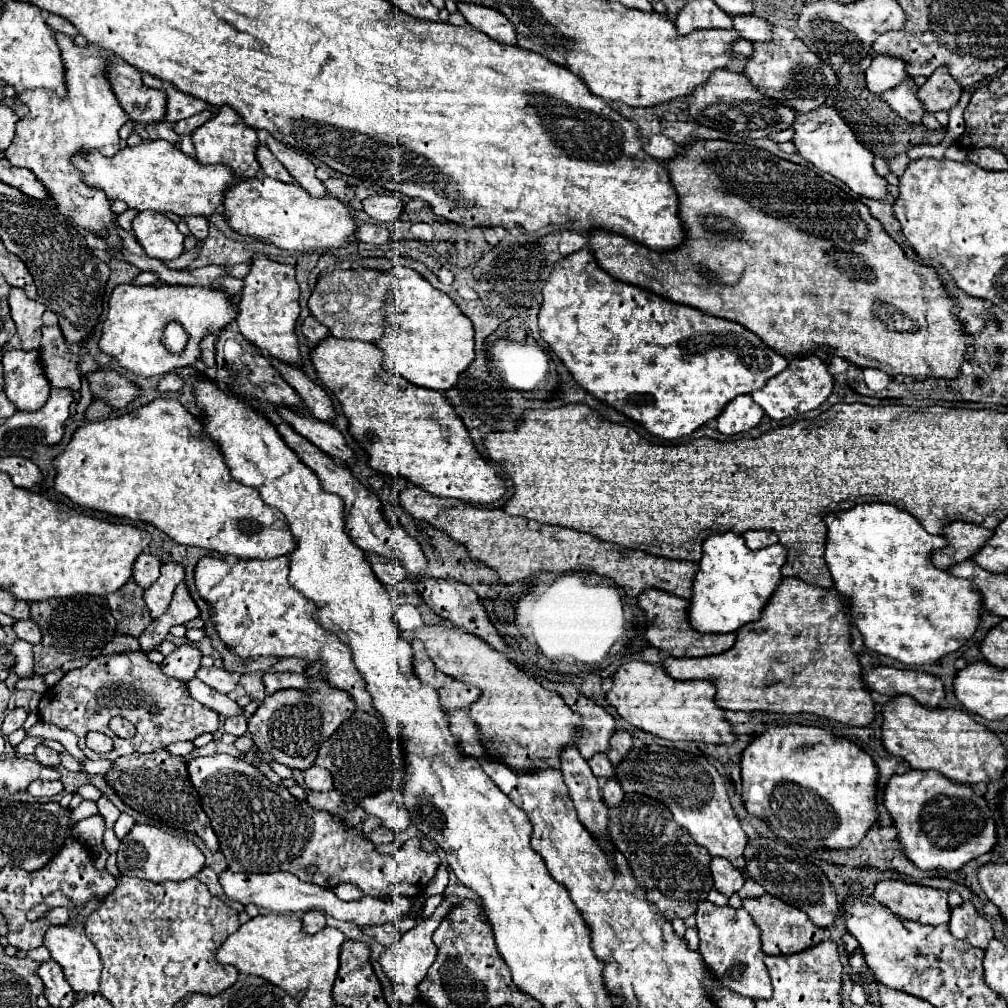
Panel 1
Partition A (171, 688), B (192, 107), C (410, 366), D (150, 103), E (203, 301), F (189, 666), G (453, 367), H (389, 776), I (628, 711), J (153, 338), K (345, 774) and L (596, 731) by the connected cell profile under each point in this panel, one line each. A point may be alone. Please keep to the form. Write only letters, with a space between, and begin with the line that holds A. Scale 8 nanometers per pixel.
A
B
C G
D
E J
F
H K
I
L

